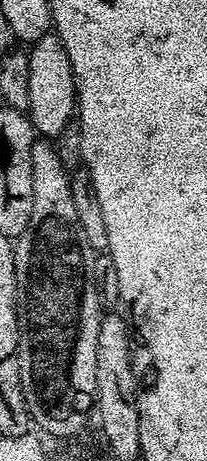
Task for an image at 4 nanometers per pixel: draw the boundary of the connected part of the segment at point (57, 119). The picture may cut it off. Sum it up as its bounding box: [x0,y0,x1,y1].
[26,32,77,139]

